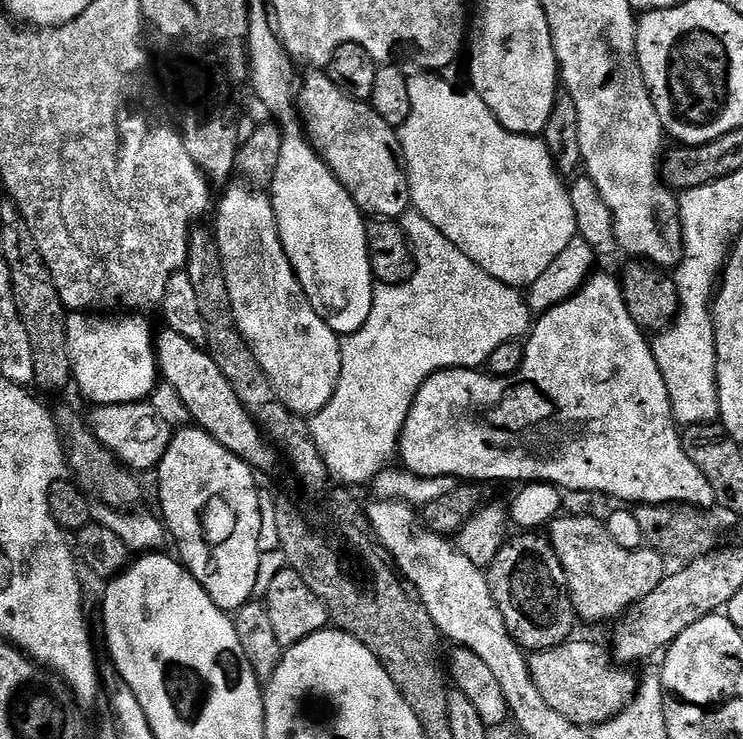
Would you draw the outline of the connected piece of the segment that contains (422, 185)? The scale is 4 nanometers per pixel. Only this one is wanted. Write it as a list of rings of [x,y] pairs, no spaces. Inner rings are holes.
[[[416,74],[408,81],[410,114],[405,124],[398,128],[398,135],[400,155],[406,165],[408,185],[412,195],[411,207],[420,212],[422,218],[426,218],[426,222],[430,222],[430,226],[434,226],[434,230],[438,230],[446,238],[450,238],[450,242],[454,242],[454,246],[458,246],[458,250],[462,250],[462,254],[466,254],[466,258],[470,258],[470,262],[474,262],[479,268],[486,270],[486,274],[498,278],[498,282],[511,288],[527,290],[549,269],[554,258],[557,258],[558,254],[562,253],[562,250],[565,250],[572,240],[577,239],[578,233],[574,206],[571,205],[571,194],[566,184],[560,181],[563,180],[561,173],[556,171],[556,163],[552,161],[552,156],[548,153],[548,148],[540,136],[519,136],[513,132],[507,132],[490,110],[490,106],[486,106],[486,102],[482,102],[480,95],[471,86],[464,85],[463,88],[462,85],[455,84],[454,81],[447,80],[446,77],[447,75],[444,74]]]

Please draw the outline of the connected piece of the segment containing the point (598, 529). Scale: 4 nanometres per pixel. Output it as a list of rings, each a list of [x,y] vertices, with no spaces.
[[[560,514],[547,525],[546,535],[558,554],[558,562],[562,562],[565,574],[568,575],[568,590],[572,594],[572,605],[577,617],[588,624],[600,624],[603,620],[615,621],[636,607],[636,603],[646,594],[654,594],[666,575],[665,557],[650,547],[626,550],[610,538],[605,521],[592,517],[568,516]]]

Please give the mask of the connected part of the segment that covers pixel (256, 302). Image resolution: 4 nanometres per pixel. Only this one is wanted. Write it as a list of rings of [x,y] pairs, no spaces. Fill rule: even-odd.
[[[252,186],[234,187],[227,189],[224,194],[227,195],[221,198],[220,205],[219,200],[215,205],[216,226],[214,225],[218,250],[221,251],[222,264],[225,266],[226,287],[230,302],[233,303],[234,318],[254,358],[258,358],[262,370],[270,378],[276,397],[292,413],[305,418],[314,417],[325,408],[338,386],[342,370],[341,337],[330,330],[330,326],[322,322],[318,310],[310,306],[310,298],[306,298],[306,290],[302,290],[296,271],[290,266],[290,258],[286,258],[271,199]]]

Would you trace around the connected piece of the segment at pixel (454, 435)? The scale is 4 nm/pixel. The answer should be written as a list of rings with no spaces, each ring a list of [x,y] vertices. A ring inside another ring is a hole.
[[[598,272],[590,275],[572,296],[543,313],[533,323],[526,337],[528,345],[524,348],[524,357],[520,360],[520,373],[517,376],[500,376],[495,380],[492,376],[483,376],[483,371],[471,368],[447,368],[441,372],[435,372],[418,390],[418,394],[414,398],[414,406],[410,406],[410,414],[406,418],[404,429],[400,435],[399,463],[413,475],[425,476],[427,479],[454,476],[460,482],[536,481],[553,484],[559,489],[567,491],[598,491],[611,497],[613,501],[623,502],[628,506],[693,504],[695,508],[713,507],[716,504],[716,495],[706,474],[702,474],[702,470],[698,470],[698,466],[694,466],[694,462],[690,462],[690,458],[686,454],[681,429],[672,416],[670,394],[666,390],[662,370],[658,370],[658,362],[652,353],[649,337],[643,329],[635,324],[634,319],[630,318],[630,311],[623,300],[621,281],[616,276],[614,278],[607,276],[604,272]]]

